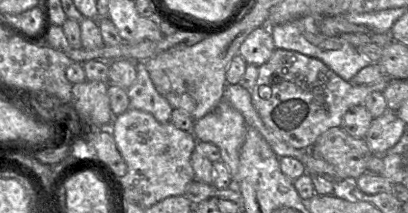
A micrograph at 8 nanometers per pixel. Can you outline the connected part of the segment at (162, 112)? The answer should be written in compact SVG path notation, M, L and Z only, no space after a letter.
M135 61L136 80L127 89L130 108L152 114L161 123L171 120L173 107L155 88L145 61Z

